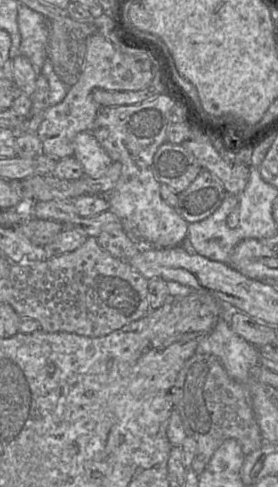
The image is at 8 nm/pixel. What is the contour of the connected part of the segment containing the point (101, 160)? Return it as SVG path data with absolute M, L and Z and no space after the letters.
M82 131L75 136L73 150L86 177L101 177L113 162L91 131Z

